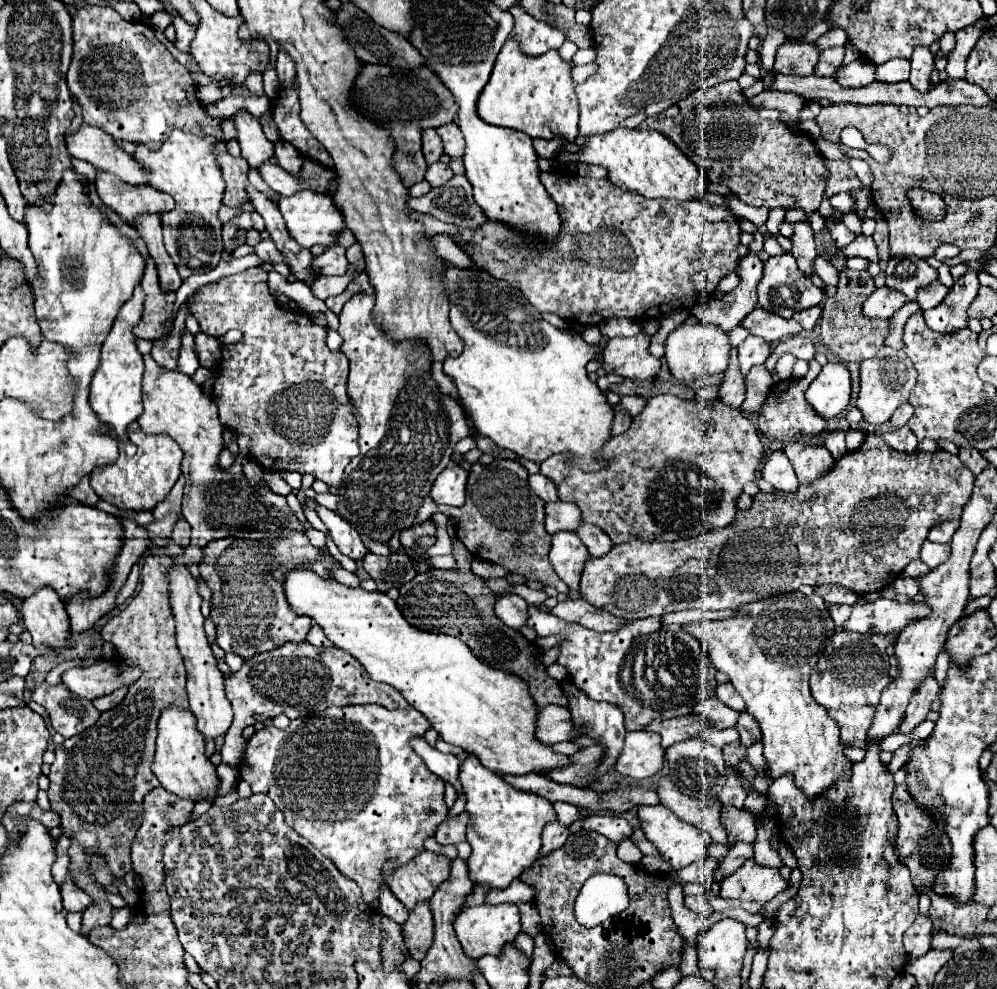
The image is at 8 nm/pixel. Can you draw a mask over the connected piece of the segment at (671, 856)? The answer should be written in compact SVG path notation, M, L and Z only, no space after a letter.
M654 805L654 807L638 807L638 819L640 819L640 827L646 835L646 839L662 853L664 861L670 863L672 869L682 869L698 859L706 859L710 855L708 847L712 843L712 839L702 833L698 827L692 827L690 823L684 823L680 819L676 819L676 815L672 815L672 811L668 811L662 805Z

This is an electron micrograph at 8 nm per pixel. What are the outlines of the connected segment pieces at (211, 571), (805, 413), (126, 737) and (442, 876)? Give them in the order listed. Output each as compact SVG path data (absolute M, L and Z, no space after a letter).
M244 531L242 537L228 537L212 541L204 549L204 559L200 563L200 575L206 581L206 585L212 589L212 621L216 625L216 645L224 649L226 653L236 653L242 659L252 659L256 653L272 651L284 643L300 643L306 639L312 621L308 617L298 617L294 611L288 609L288 601L284 599L284 587L280 579L284 577L286 569L296 567L308 567L320 577L332 577L332 565L336 565L332 557L322 555L306 535L294 533L288 539L272 539L270 535L264 535L262 531Z
M810 361L810 371L806 377L802 379L788 379L788 381L780 381L774 383L766 403L762 405L762 411L758 415L758 429L772 441L792 441L796 437L814 437L820 435L822 431L828 431L828 421L824 417L820 417L810 403L804 399L804 393L808 389L808 385L816 379L816 375L820 373L820 363Z
M168 555L146 557L140 593L102 627L102 637L106 635L106 641L114 643L122 663L140 667L144 675L130 685L126 699L118 707L104 711L96 725L56 747L56 761L48 775L48 797L52 809L62 819L62 827L70 831L72 839L80 841L84 849L100 853L108 861L114 877L124 877L132 871L130 845L142 821L142 803L144 797L158 787L158 779L150 769L156 723L170 705L190 709L186 669L176 647L168 567L172 569L172 559Z
M432 851L420 853L416 859L400 869L392 869L392 861L384 867L384 881L394 897L404 903L406 909L416 907L420 901L430 901L436 887L448 879L452 861Z

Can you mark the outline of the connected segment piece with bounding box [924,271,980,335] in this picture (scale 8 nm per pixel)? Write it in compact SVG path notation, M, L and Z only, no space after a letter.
M968 271L964 277L956 279L944 301L928 311L924 311L926 325L936 333L956 333L968 327L968 307L976 299L980 289L976 271Z

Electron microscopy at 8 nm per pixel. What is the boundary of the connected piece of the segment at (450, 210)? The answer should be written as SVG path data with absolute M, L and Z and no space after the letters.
M456 175L444 187L432 189L424 197L410 199L410 209L470 231L476 231L486 221L472 197L472 185L464 175Z

